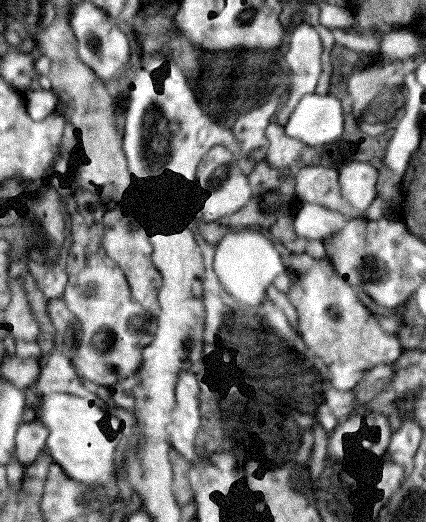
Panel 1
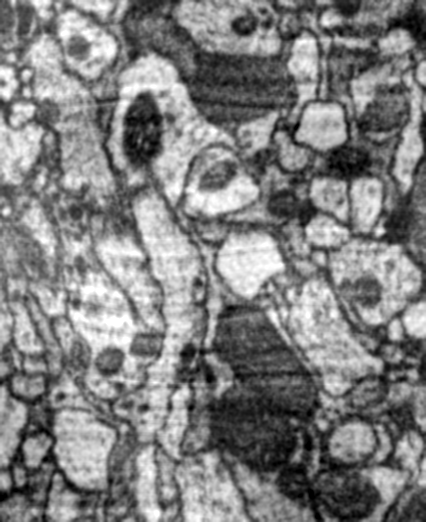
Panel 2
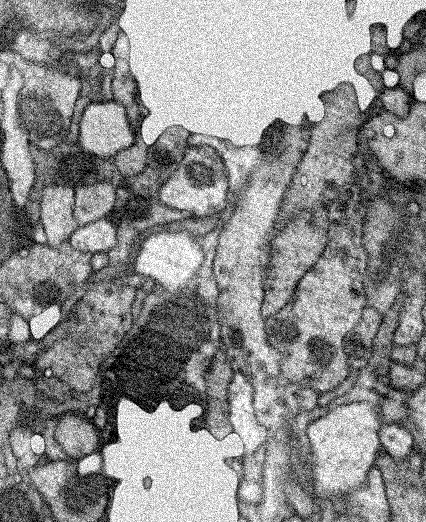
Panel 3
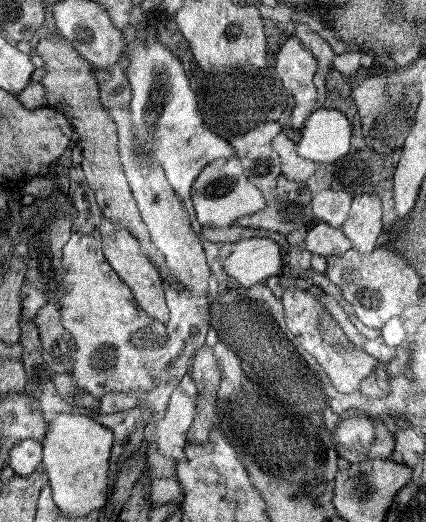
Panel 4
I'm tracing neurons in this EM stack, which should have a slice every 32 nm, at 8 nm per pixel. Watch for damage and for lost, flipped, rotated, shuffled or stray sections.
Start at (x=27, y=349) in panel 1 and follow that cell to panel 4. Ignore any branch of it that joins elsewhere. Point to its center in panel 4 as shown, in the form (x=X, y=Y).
(x=6, y=352)

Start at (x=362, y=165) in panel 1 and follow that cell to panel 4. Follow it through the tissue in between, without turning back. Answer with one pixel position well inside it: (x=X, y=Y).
(x=364, y=228)

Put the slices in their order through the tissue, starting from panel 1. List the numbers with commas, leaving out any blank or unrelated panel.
1, 2, 3, 4

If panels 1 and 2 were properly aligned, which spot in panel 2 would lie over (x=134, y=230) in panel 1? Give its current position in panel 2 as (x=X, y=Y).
(x=123, y=236)

